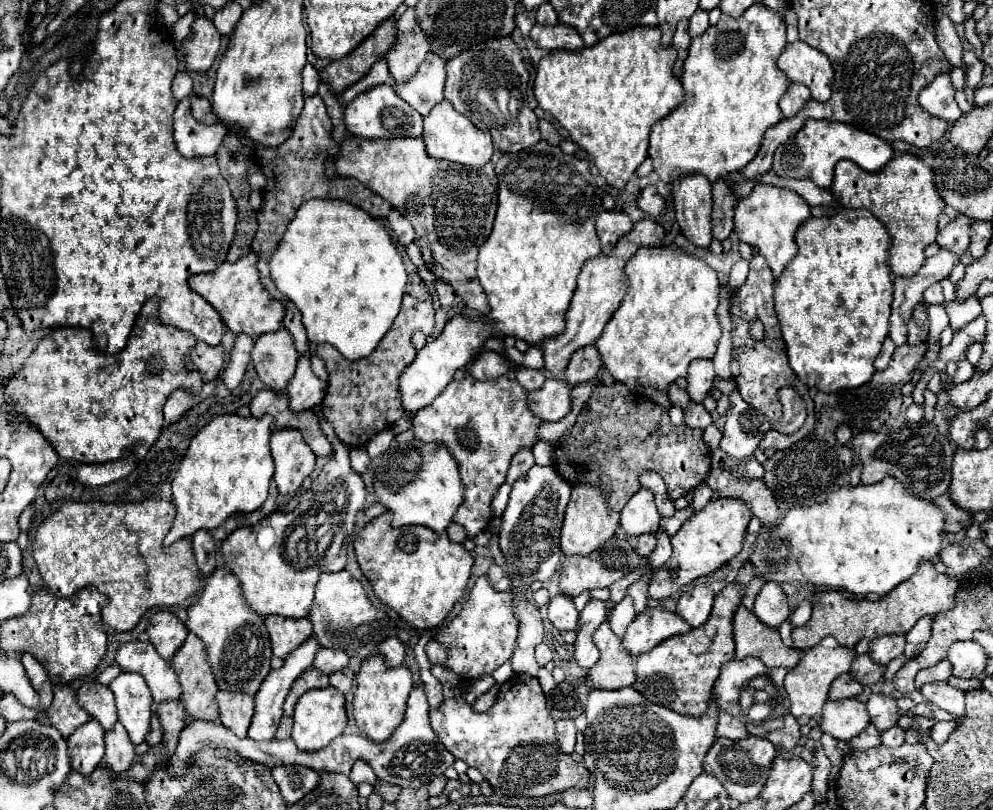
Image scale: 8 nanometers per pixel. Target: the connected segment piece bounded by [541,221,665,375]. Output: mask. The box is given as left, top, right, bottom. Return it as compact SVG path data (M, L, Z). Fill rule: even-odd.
M639 221L631 233L627 233L621 243L617 243L617 249L613 249L613 253L609 257L605 257L603 253L595 259L589 259L577 279L577 289L575 295L571 299L571 305L565 313L565 333L553 337L553 339L545 339L541 343L541 351L543 351L543 361L545 361L545 369L549 369L553 375L559 375L561 371L565 371L565 367L569 365L571 355L577 349L583 349L587 345L593 345L599 335L603 333L607 321L613 317L615 309L621 305L623 297L625 297L625 273L623 267L627 265L627 261L637 253L639 247L655 247L661 243L661 239L665 237L663 227L653 223L653 221Z

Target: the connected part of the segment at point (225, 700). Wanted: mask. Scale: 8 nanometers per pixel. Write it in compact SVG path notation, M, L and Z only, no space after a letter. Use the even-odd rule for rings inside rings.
M217 693L219 723L233 731L237 737L247 737L247 729L253 717L253 697L245 693Z

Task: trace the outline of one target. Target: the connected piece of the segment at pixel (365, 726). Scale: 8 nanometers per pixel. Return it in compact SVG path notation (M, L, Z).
M381 655L365 659L357 673L357 689L353 697L353 717L361 733L365 733L373 743L387 741L405 719L405 707L411 689L413 689L413 679L407 667L401 665L397 669L385 669Z

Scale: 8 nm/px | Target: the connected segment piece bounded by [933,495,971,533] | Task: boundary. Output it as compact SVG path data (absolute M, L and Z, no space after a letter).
M947 495L937 497L933 503L935 503L935 505L943 511L943 515L945 515L945 531L947 531L947 533L959 533L959 531L963 531L963 525L971 519L971 515L965 513L963 509L957 509L957 507L953 505L953 501L949 501Z

